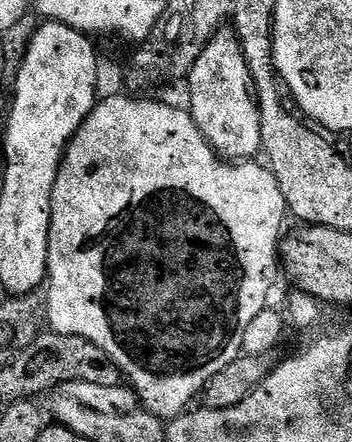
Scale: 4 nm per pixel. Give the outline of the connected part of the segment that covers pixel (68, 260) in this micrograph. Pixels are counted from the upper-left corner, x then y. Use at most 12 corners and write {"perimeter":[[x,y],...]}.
{"perimeter":[[100,98],[45,319],[180,418],[265,311],[285,193]]}

